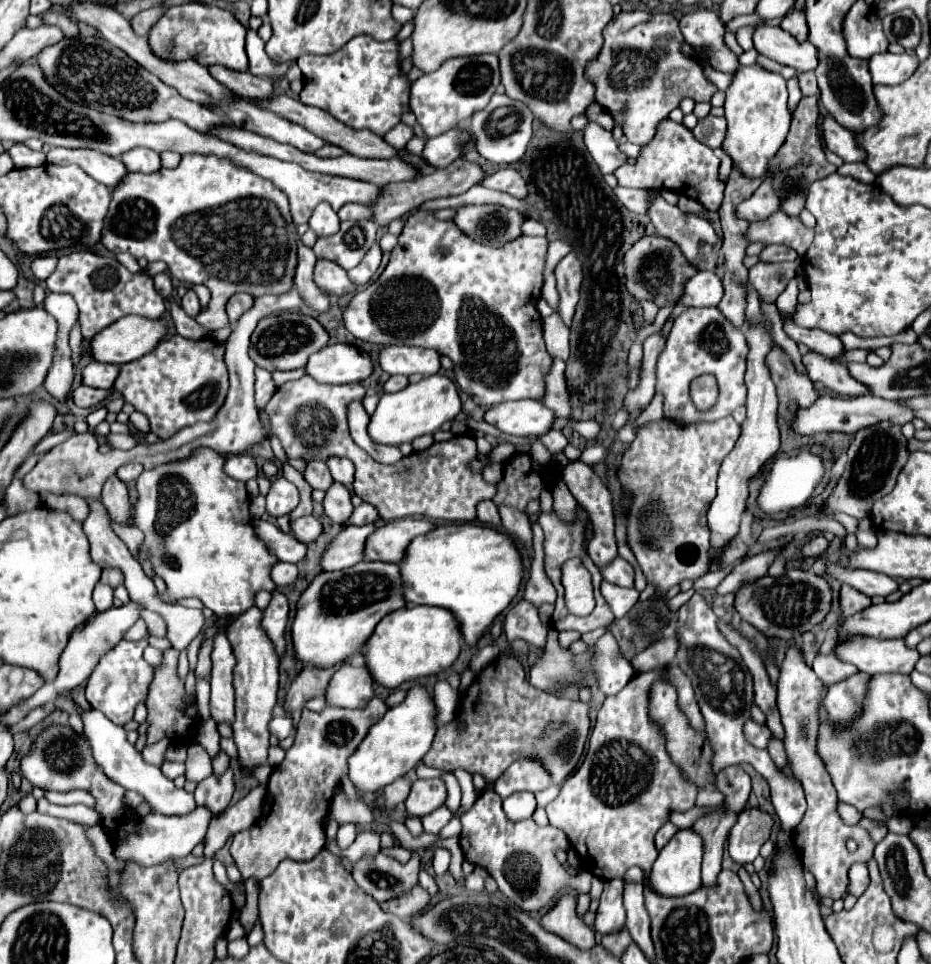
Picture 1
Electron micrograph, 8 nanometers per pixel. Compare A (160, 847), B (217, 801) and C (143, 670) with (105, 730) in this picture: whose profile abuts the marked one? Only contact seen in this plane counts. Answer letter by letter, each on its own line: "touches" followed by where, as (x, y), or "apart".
A: touches (175, 814)
B: touches (194, 799)
C: touches (107, 717)

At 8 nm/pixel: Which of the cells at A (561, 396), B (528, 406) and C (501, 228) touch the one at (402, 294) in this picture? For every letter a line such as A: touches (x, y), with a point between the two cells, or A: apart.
A: touches (544, 378)
B: touches (513, 400)
C: touches (481, 242)

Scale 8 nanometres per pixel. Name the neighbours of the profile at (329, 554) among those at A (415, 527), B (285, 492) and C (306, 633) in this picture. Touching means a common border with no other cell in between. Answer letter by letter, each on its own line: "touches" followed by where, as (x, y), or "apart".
A: touches (365, 541)
B: apart
C: touches (342, 569)

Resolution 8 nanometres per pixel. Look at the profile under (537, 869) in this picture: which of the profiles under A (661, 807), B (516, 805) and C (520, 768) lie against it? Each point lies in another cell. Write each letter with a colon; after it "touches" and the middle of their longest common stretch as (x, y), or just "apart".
A: touches (562, 831)
B: touches (509, 817)
C: touches (498, 794)

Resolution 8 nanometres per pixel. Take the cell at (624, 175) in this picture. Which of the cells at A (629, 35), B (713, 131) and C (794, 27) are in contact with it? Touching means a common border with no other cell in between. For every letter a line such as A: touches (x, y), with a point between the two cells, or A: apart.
A: touches (655, 131)
B: touches (702, 142)
C: apart

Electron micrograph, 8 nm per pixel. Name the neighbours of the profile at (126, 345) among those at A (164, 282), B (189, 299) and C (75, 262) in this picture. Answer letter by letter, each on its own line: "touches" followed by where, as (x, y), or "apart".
A: apart
B: apart
C: touches (125, 316)

